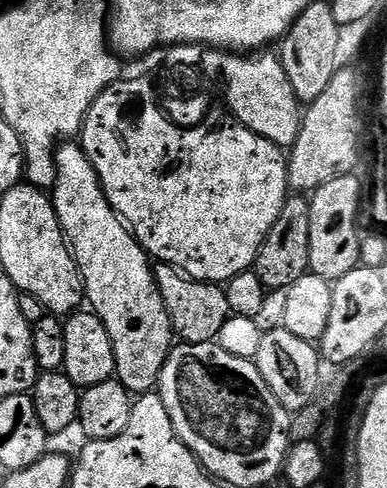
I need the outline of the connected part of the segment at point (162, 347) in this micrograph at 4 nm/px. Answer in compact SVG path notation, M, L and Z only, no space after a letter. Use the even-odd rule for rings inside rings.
M59 143L54 161L54 209L66 243L70 245L70 253L78 263L85 299L104 322L108 338L112 338L112 350L116 354L116 378L131 394L155 391L172 347L172 329L162 295L154 283L151 257L146 255L134 233L108 202L96 170L92 162L88 162L81 143Z

